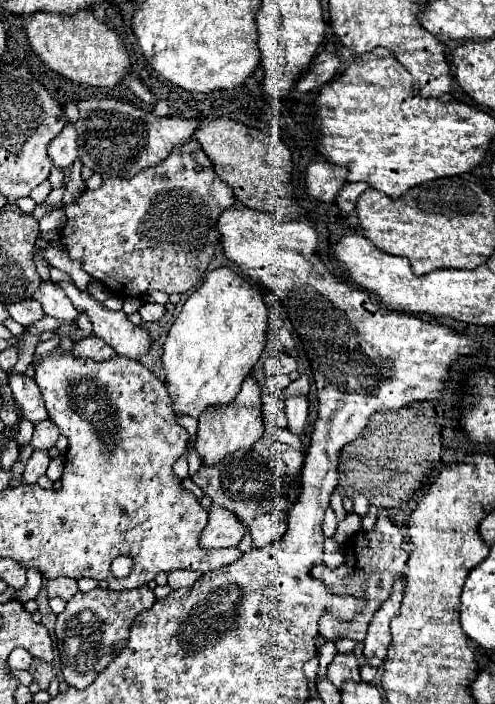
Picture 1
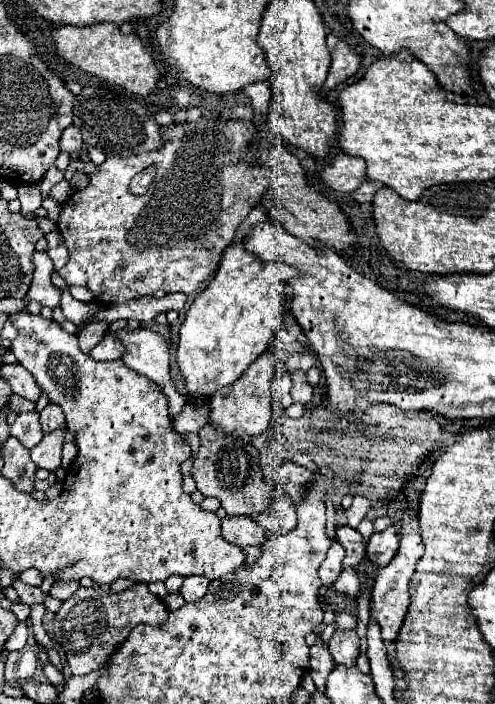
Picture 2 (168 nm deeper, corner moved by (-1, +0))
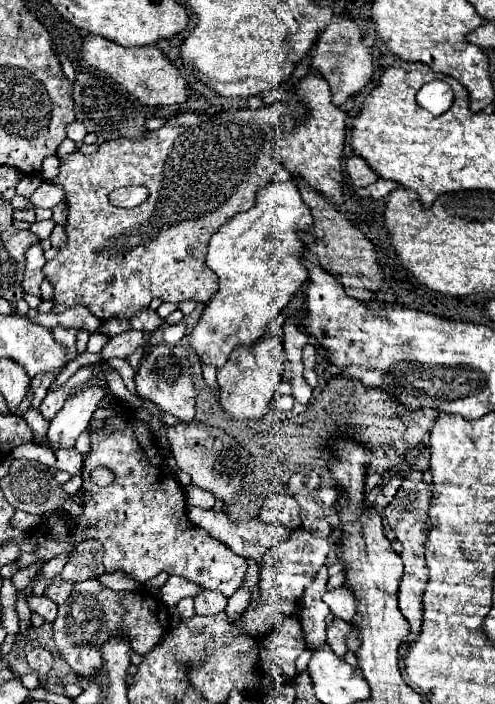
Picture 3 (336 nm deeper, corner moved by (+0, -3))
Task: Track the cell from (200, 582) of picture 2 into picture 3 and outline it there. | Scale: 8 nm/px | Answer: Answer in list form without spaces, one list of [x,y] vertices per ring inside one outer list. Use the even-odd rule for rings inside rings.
[[[204,590],[200,596],[194,598],[194,602],[196,602],[196,612],[200,616],[214,616],[214,614],[220,614],[226,610],[228,598],[224,598],[220,592]]]

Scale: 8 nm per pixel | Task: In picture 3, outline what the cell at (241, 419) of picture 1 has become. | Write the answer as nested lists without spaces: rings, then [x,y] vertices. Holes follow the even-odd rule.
[[[262,336],[252,346],[238,346],[228,362],[218,370],[218,386],[220,386],[220,404],[222,408],[240,420],[252,420],[262,418],[270,410],[270,402],[274,398],[274,392],[282,380],[284,374],[284,344],[278,336]]]

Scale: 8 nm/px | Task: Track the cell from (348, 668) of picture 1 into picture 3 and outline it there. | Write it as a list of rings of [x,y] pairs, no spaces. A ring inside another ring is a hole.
[[[334,618],[334,622],[328,626],[326,630],[328,638],[328,646],[332,648],[332,652],[338,656],[338,658],[344,658],[346,654],[346,636],[350,634],[350,624],[346,620],[340,620],[340,618]]]

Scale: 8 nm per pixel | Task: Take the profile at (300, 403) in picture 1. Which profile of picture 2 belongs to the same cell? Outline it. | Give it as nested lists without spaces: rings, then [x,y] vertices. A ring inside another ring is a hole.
[[[297,371],[291,375],[293,379],[293,387],[291,387],[291,397],[295,403],[303,403],[307,405],[311,401],[311,395],[313,395],[313,387],[307,383],[307,377],[303,371]]]

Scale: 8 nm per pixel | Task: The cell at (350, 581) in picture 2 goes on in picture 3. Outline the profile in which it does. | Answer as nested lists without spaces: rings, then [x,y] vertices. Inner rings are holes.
[[[340,586],[336,590],[328,590],[322,600],[328,604],[328,608],[330,608],[330,612],[334,616],[338,616],[338,618],[342,618],[346,622],[350,622],[352,616],[356,614],[356,598],[344,586]]]

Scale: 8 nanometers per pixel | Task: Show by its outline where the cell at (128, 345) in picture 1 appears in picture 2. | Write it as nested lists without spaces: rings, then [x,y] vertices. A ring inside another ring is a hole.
[[[139,327],[135,331],[131,329],[119,329],[115,331],[115,337],[121,339],[125,353],[123,363],[137,371],[139,375],[149,377],[157,385],[163,387],[163,393],[169,399],[169,413],[171,417],[181,415],[185,407],[185,397],[175,391],[171,377],[169,377],[169,345],[167,341],[153,329]]]

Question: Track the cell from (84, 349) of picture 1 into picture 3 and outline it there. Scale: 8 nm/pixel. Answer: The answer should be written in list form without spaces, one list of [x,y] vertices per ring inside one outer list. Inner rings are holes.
[[[128,330],[124,334],[118,334],[114,338],[108,340],[108,344],[102,348],[102,358],[110,360],[110,358],[128,358],[136,348],[144,346],[150,340],[152,332],[136,332],[136,330]]]

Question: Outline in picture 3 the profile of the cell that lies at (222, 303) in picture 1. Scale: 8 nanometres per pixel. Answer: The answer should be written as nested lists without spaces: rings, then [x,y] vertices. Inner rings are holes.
[[[272,180],[258,192],[256,204],[248,212],[230,218],[210,238],[206,264],[220,278],[220,288],[206,304],[194,330],[188,334],[190,350],[196,352],[196,356],[200,356],[204,364],[222,368],[236,346],[254,344],[258,338],[262,338],[272,318],[283,311],[292,294],[296,294],[296,290],[308,280],[308,270],[302,264],[304,240],[300,238],[300,232],[312,232],[312,216],[308,206],[302,202],[298,186],[294,184],[294,180]]]

